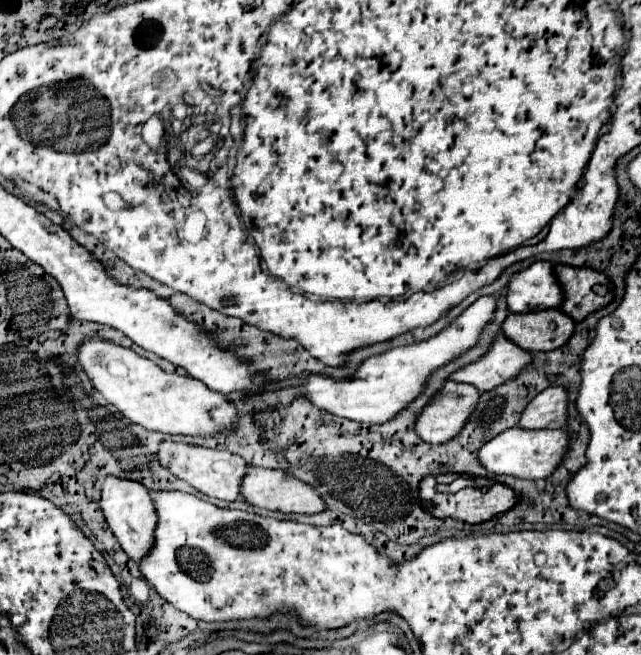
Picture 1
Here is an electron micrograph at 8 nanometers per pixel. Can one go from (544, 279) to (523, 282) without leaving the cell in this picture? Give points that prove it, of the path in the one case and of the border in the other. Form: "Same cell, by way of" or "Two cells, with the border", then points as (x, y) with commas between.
Same cell, by way of (545, 280), (539, 292)

